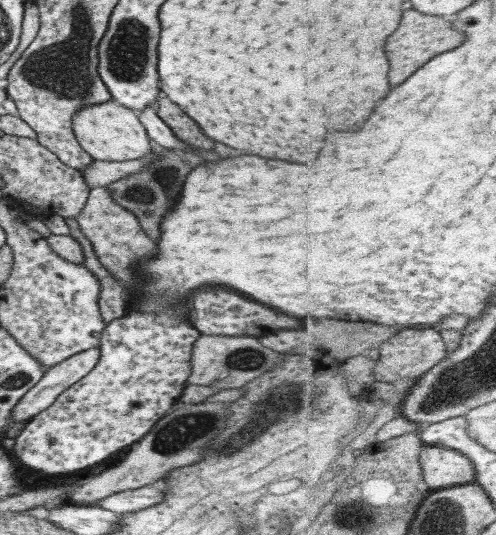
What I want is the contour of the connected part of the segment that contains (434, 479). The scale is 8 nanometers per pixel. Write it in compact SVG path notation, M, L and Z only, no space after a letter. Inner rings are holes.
M426 445L421 462L425 485L432 489L477 483L476 464L457 449Z

